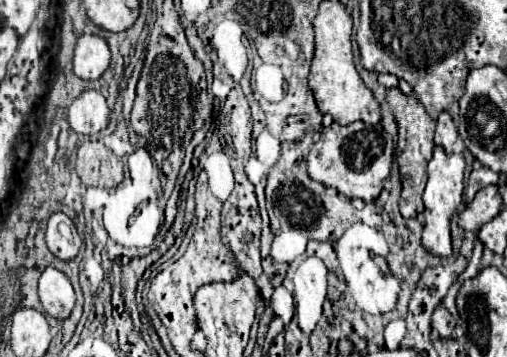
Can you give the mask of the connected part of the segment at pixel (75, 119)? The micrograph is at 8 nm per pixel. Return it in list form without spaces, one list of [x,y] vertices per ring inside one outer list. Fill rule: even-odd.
[[[85,90],[69,106],[69,124],[77,134],[91,136],[101,132],[109,122],[109,106],[101,92]]]

